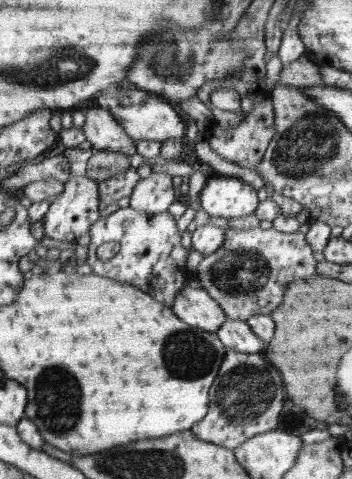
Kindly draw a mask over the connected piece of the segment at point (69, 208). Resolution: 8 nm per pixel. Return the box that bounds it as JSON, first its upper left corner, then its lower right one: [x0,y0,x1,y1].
[44,176,100,245]

